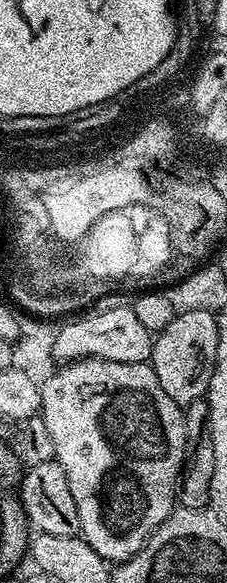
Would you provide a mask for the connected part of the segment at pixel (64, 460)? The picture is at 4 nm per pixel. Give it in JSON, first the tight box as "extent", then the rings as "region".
{"extent":[39,357,185,563],"region":[[[87,357],[84,361],[70,361],[62,364],[58,373],[50,375],[41,385],[41,411],[39,416],[47,423],[51,435],[53,456],[67,475],[67,487],[71,487],[71,499],[75,499],[75,511],[79,511],[80,536],[106,563],[130,561],[148,541],[150,535],[169,518],[178,504],[177,486],[181,479],[181,464],[185,462],[185,414],[182,406],[173,402],[171,395],[159,387],[155,371],[149,363],[115,363]]]}

